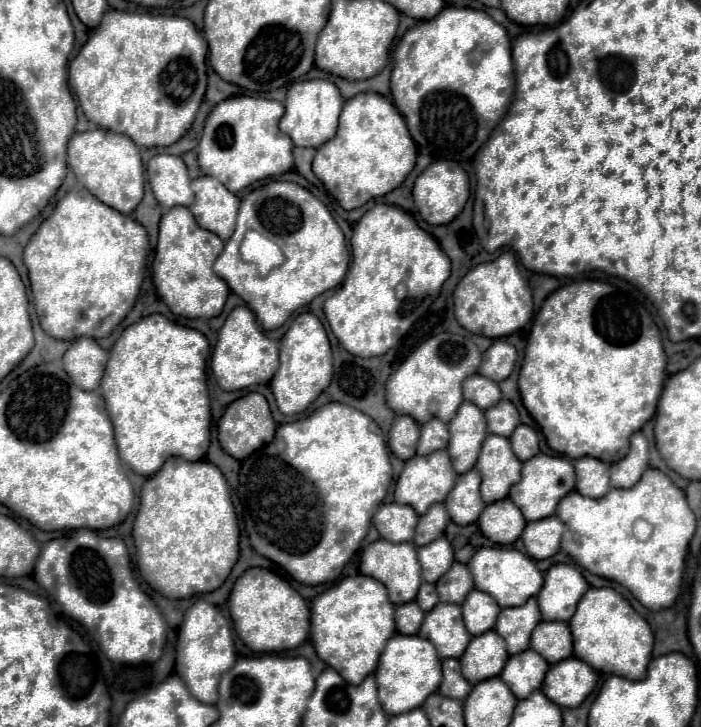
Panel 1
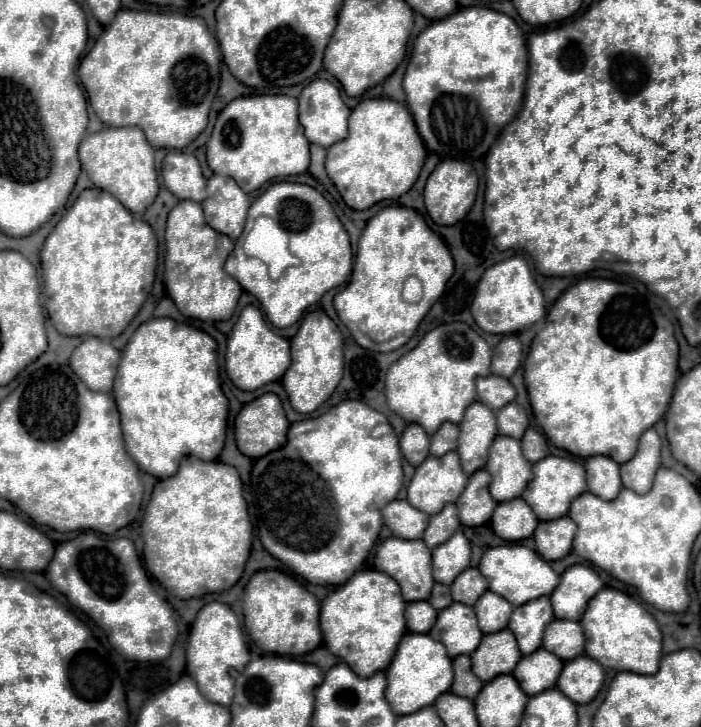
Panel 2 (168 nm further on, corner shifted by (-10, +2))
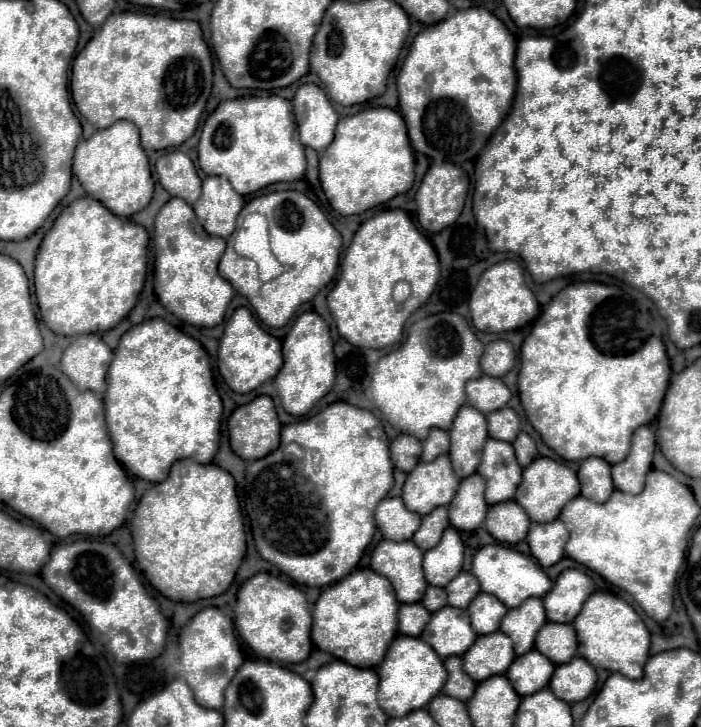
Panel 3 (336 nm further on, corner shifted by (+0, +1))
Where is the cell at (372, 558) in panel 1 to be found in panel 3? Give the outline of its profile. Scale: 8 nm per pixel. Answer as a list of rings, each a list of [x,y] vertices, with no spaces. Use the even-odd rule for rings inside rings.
[[[382,540],[372,552],[370,568],[392,582],[398,602],[420,602],[424,596],[428,582],[422,572],[422,550],[412,540]]]

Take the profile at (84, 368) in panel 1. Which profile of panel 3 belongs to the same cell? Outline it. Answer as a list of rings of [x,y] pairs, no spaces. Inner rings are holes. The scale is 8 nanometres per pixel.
[[[100,334],[78,336],[62,354],[60,370],[78,390],[104,394],[106,372],[112,362],[112,350]]]

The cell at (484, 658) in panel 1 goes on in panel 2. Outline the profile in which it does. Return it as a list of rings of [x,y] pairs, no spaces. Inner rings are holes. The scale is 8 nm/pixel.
[[[502,629],[498,633],[484,635],[482,643],[470,657],[472,673],[480,681],[490,681],[502,673],[512,673],[522,653],[518,649],[516,637],[508,629]]]

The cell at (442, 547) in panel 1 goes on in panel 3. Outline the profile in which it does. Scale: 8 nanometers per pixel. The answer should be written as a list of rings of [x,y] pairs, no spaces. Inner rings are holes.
[[[448,528],[438,546],[424,552],[424,576],[432,586],[446,586],[464,562],[464,544],[456,528]]]

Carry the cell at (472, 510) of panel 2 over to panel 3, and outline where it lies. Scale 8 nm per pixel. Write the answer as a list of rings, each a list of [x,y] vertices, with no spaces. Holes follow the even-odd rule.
[[[472,474],[460,482],[460,488],[448,506],[450,524],[456,530],[472,532],[484,522],[488,512],[488,504],[484,500],[484,488],[486,484],[480,478],[480,474]]]

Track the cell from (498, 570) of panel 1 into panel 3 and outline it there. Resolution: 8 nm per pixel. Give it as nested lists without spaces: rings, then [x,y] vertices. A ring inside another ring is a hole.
[[[502,544],[482,546],[474,554],[472,574],[478,578],[482,592],[500,598],[500,602],[504,602],[508,608],[520,606],[520,602],[524,602],[524,598],[530,598],[530,596],[544,598],[544,594],[548,594],[548,590],[552,588],[552,580],[544,574],[544,570],[532,558]]]

